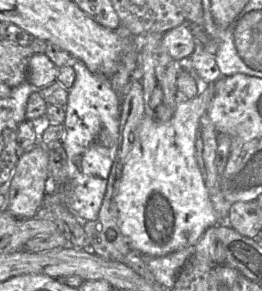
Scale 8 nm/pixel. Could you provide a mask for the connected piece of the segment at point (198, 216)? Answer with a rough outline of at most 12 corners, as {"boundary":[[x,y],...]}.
{"boundary":[[214,92],[143,117],[115,199],[131,249],[161,257],[220,225],[197,163]]}

